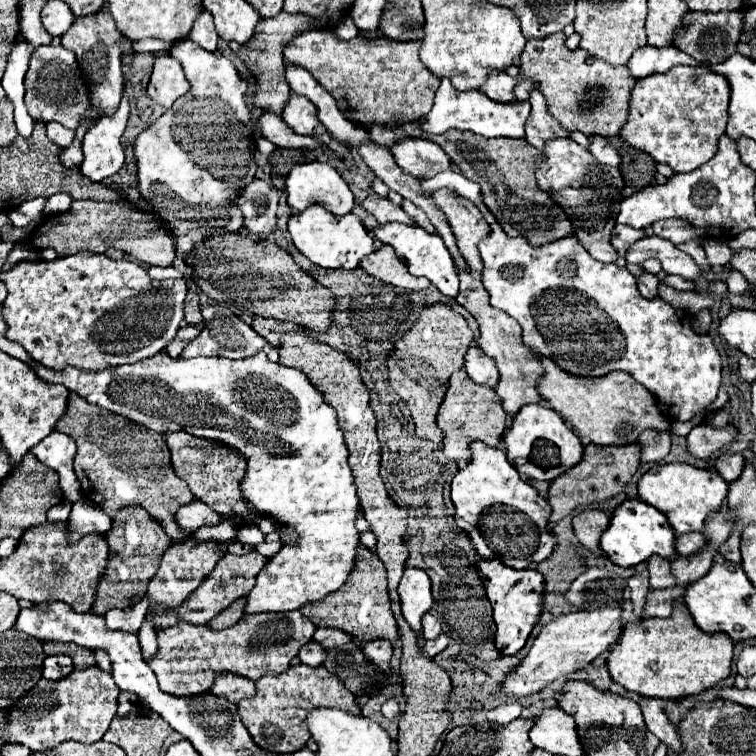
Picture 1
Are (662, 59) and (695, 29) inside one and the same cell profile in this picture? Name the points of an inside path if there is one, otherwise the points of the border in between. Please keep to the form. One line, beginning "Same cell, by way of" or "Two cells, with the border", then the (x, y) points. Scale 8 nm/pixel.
Two cells, with the border (673, 45), (676, 46), (676, 48), (682, 50), (682, 52), (686, 52), (686, 54), (689, 54), (698, 64)

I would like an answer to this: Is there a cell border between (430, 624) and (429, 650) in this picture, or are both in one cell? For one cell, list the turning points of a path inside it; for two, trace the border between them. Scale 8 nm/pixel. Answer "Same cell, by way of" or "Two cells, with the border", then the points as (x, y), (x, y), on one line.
Two cells, with the border (423, 641), (434, 641), (436, 638), (438, 638), (438, 636), (440, 636), (441, 633), (443, 633)

